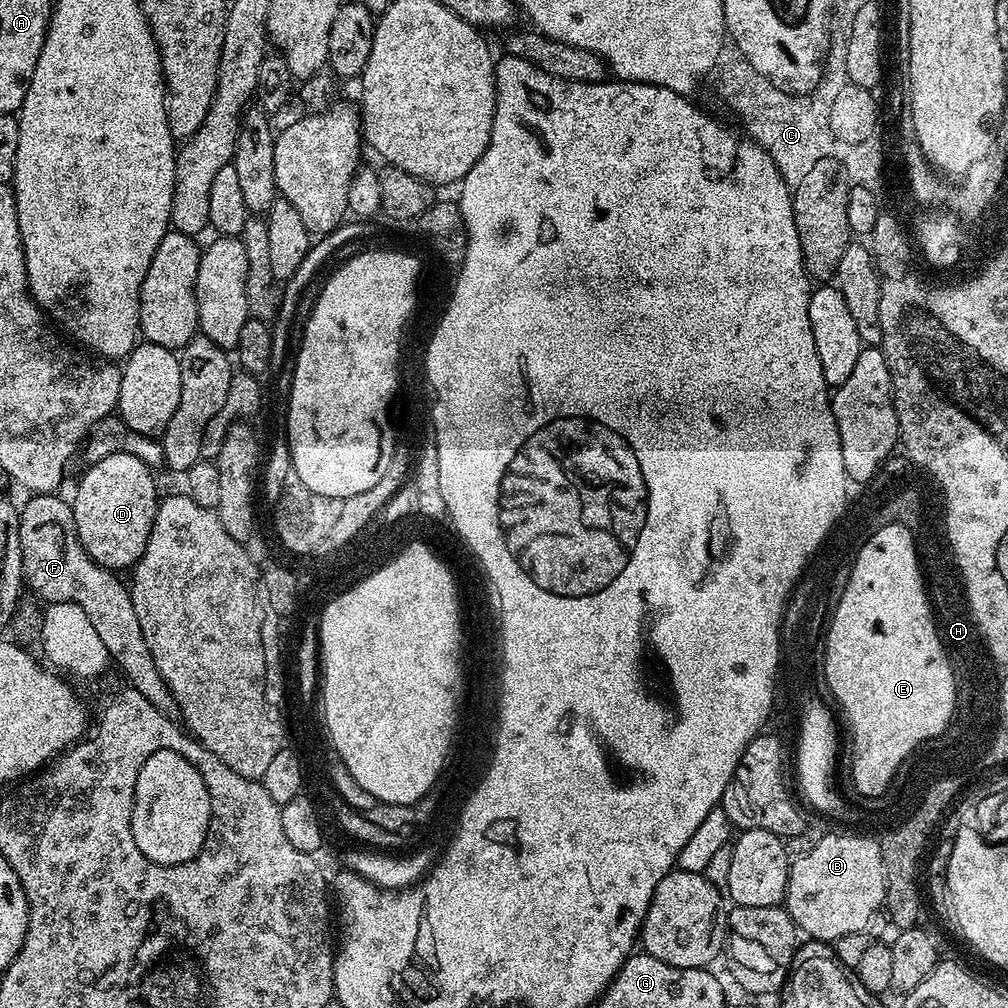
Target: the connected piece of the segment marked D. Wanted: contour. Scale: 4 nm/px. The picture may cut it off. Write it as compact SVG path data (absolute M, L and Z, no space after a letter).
M110 454L110 458L102 458L102 462L89 464L83 470L84 477L76 488L76 497L71 497L70 500L78 538L86 554L90 554L90 558L102 567L113 570L131 569L146 550L146 542L150 538L150 530L156 517L158 495L156 496L156 480L152 477L155 476L153 469L138 462L138 458L131 454Z

